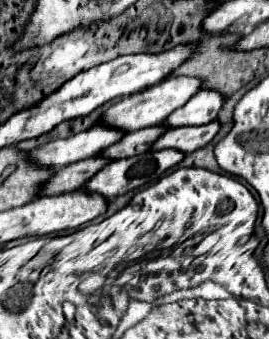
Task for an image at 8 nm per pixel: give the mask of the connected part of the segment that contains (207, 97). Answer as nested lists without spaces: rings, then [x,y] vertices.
[[[199,89],[181,109],[167,117],[165,125],[185,127],[185,125],[203,125],[217,119],[219,111],[225,105],[225,95],[215,89]]]

